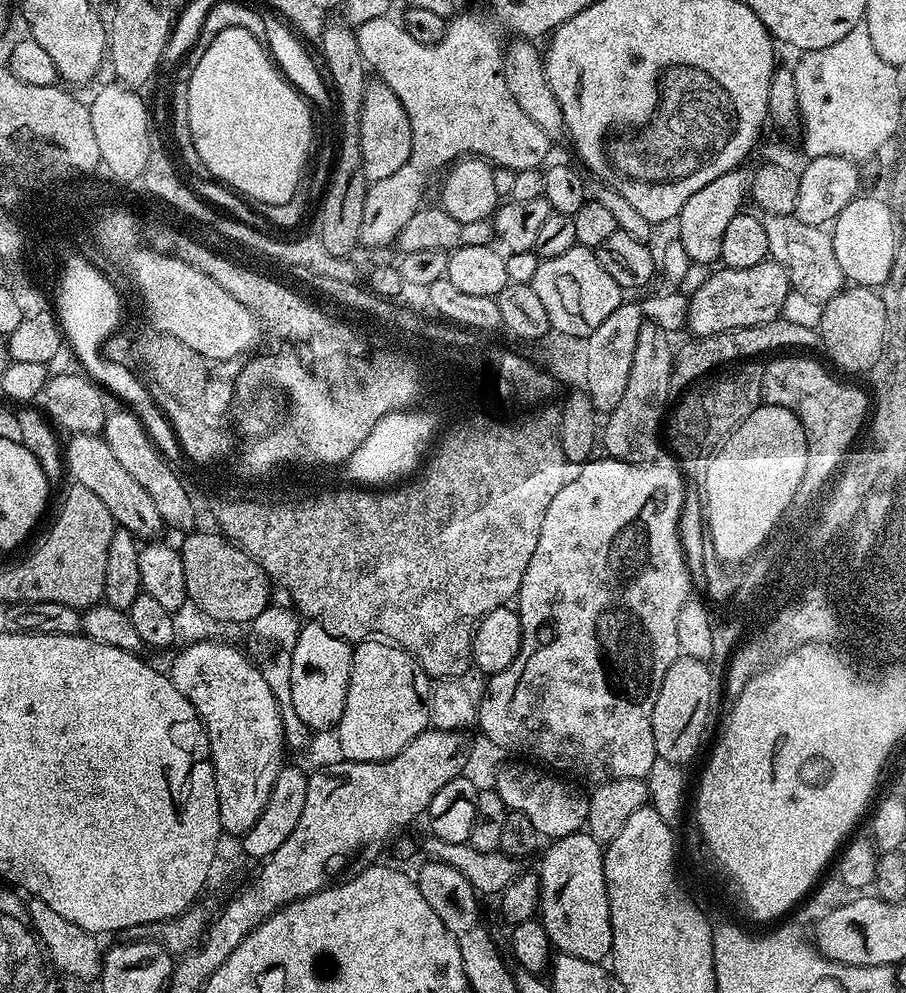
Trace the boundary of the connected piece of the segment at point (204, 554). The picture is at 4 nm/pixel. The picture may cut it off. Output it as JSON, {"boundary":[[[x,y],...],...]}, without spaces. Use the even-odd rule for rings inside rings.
{"boundary":[[[219,531],[187,533],[184,545],[178,551],[182,560],[182,569],[186,578],[188,599],[198,610],[206,610],[210,618],[218,618],[232,624],[251,625],[262,610],[273,603],[274,585],[268,575],[241,548],[236,547],[227,536]]]}

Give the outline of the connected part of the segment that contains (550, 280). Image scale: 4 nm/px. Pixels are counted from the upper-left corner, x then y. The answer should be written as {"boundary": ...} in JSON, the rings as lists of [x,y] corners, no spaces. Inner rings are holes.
{"boundary":[[[579,246],[566,250],[566,254],[558,254],[558,258],[541,260],[538,270],[534,270],[531,286],[542,306],[546,306],[552,328],[562,334],[587,338],[622,302],[622,289],[602,270],[595,251]]]}

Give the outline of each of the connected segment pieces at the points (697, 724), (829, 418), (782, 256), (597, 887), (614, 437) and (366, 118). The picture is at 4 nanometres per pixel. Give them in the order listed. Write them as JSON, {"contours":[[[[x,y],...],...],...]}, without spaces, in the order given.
{"contours":[[[[677,656],[670,670],[666,670],[662,690],[658,690],[658,702],[654,702],[652,729],[657,757],[679,766],[687,766],[695,758],[712,712],[712,687],[714,681],[705,661]]],[[[780,354],[760,372],[760,398],[763,403],[777,404],[790,410],[800,419],[808,439],[806,470],[792,499],[792,508],[807,509],[811,495],[833,479],[850,449],[857,443],[866,417],[870,412],[869,393],[852,384],[839,384],[816,360],[807,360],[804,354]]],[[[765,215],[763,221],[766,226],[769,257],[775,260],[778,266],[782,266],[782,270],[786,270],[791,291],[806,294],[806,298],[814,298],[814,302],[823,305],[844,291],[846,281],[842,266],[838,266],[832,234],[827,227],[807,224],[796,219],[795,215]]],[[[581,830],[553,839],[543,849],[539,860],[538,919],[544,925],[553,949],[595,964],[607,961],[612,954],[612,927],[602,845],[589,832]]],[[[649,322],[641,323],[638,338],[634,346],[634,362],[630,362],[630,378],[626,378],[626,390],[622,402],[607,413],[602,424],[602,448],[613,460],[646,464],[657,459],[660,448],[660,419],[665,419],[664,407],[668,404],[670,393],[670,374],[674,359],[674,344],[671,344],[669,333],[658,325]]],[[[379,82],[366,84],[361,102],[359,128],[362,169],[369,182],[390,178],[390,174],[394,174],[410,158],[412,153],[410,118],[406,118],[406,110],[402,102],[398,102],[398,94],[394,94],[390,86]]]]}

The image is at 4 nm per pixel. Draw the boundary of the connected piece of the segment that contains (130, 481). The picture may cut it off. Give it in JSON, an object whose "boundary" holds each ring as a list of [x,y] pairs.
{"boundary":[[[73,435],[72,440],[66,444],[66,472],[75,483],[86,486],[86,490],[98,494],[98,499],[106,505],[106,510],[110,510],[112,519],[119,527],[125,528],[137,538],[156,538],[160,528],[165,527],[164,519],[158,514],[158,509],[154,507],[154,501],[125,468],[114,458],[114,453],[110,446],[106,446],[103,435],[99,436],[78,436]]]}

